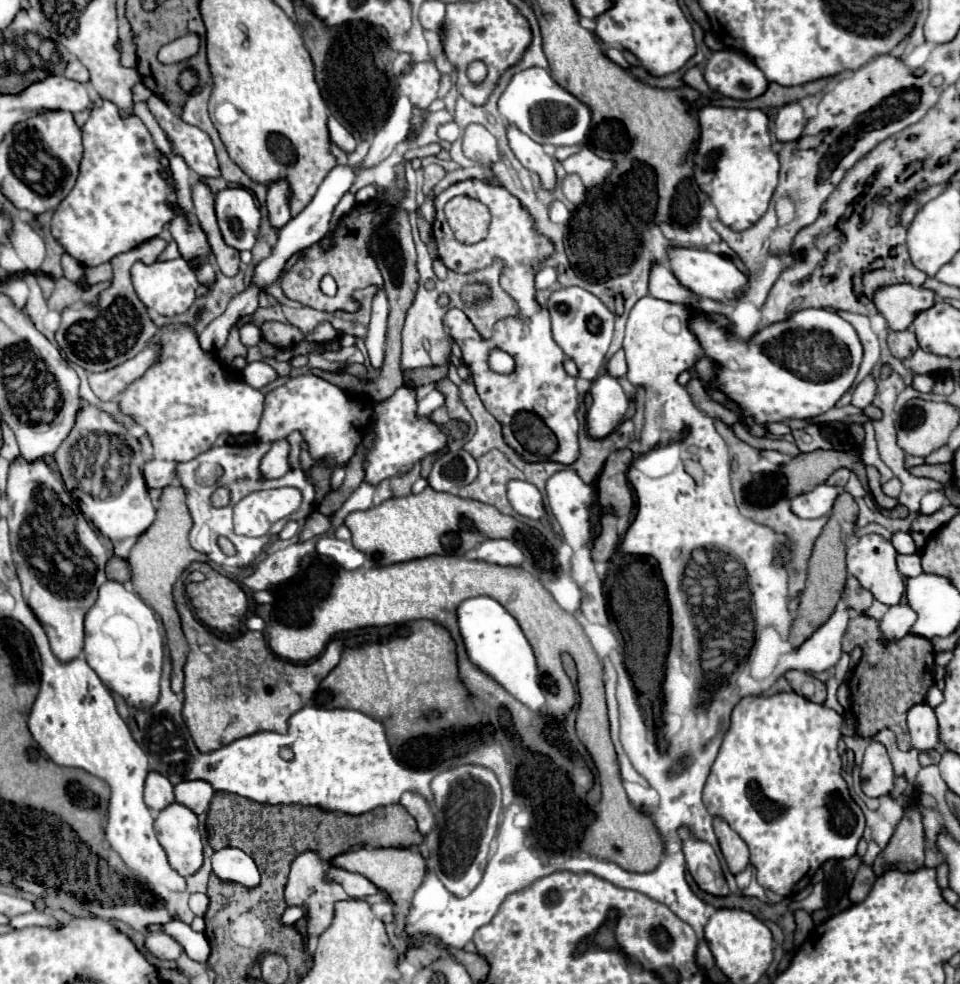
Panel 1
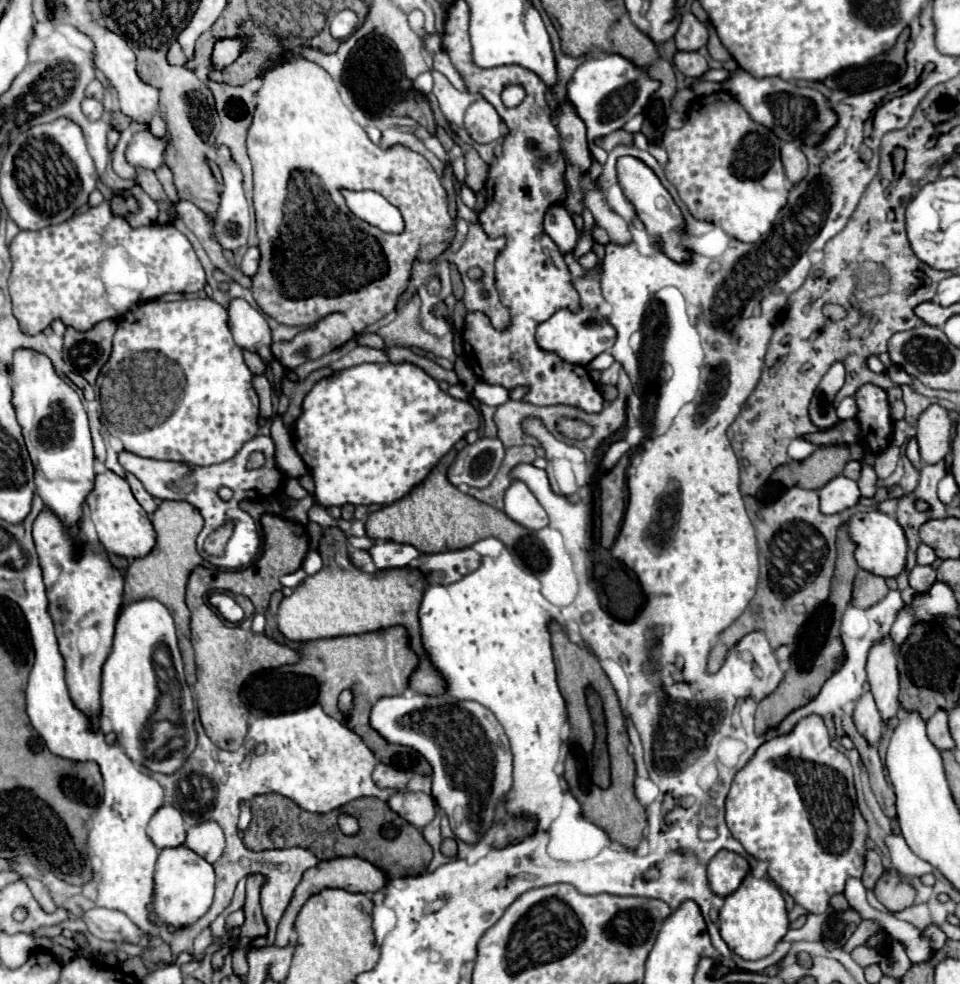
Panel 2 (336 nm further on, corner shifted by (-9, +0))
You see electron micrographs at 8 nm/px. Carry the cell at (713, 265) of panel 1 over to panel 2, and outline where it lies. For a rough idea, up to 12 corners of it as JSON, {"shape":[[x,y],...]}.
{"shape":[[618,160],[618,182],[662,252],[686,264],[686,220],[656,174]]}

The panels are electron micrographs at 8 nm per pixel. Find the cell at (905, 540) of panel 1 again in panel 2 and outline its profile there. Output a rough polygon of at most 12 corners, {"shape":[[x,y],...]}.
{"shape":[[928,544],[916,552],[918,564],[934,564],[936,554]]}

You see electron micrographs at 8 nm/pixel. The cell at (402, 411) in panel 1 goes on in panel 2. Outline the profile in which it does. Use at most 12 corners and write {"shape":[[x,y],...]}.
{"shape":[[414,364],[314,384],[316,502],[392,504],[480,414]]}

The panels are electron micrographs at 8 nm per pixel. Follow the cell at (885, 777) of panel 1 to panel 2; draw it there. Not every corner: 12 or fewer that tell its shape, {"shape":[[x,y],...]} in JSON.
{"shape":[[870,692],[856,702],[854,724],[876,746],[884,736]]}

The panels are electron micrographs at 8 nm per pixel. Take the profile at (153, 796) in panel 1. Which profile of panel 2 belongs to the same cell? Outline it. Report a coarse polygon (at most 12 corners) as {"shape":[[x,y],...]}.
{"shape":[[172,804],[150,818],[148,836],[158,850],[182,844],[186,826]]}

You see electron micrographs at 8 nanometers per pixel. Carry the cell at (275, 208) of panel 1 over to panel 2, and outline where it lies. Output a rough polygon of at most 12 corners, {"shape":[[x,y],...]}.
{"shape":[[250,246],[242,260],[242,272],[254,276],[260,264],[260,248]]}

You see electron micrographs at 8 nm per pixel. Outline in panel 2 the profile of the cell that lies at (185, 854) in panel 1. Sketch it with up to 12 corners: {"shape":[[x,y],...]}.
{"shape":[[186,844],[162,848],[152,916],[186,926],[214,896],[214,866]]}

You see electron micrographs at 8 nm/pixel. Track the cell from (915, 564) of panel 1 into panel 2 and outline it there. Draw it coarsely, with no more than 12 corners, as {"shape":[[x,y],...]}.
{"shape":[[914,566],[910,586],[924,592],[936,582],[936,570],[932,566]]}

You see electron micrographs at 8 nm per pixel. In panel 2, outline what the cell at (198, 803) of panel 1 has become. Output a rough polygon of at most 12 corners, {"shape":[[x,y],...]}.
{"shape":[[218,822],[190,826],[186,844],[214,864],[226,840]]}

